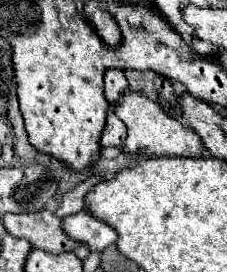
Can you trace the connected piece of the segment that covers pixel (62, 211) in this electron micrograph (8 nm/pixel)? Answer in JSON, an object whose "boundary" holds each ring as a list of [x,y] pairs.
{"boundary":[[[95,175],[95,177],[89,177],[85,181],[81,181],[79,185],[75,185],[71,191],[67,191],[63,197],[61,197],[61,203],[59,207],[55,209],[55,215],[59,219],[67,217],[67,215],[73,215],[73,213],[79,213],[83,211],[83,197],[85,193],[89,193],[99,181],[103,181],[101,175]]]}

